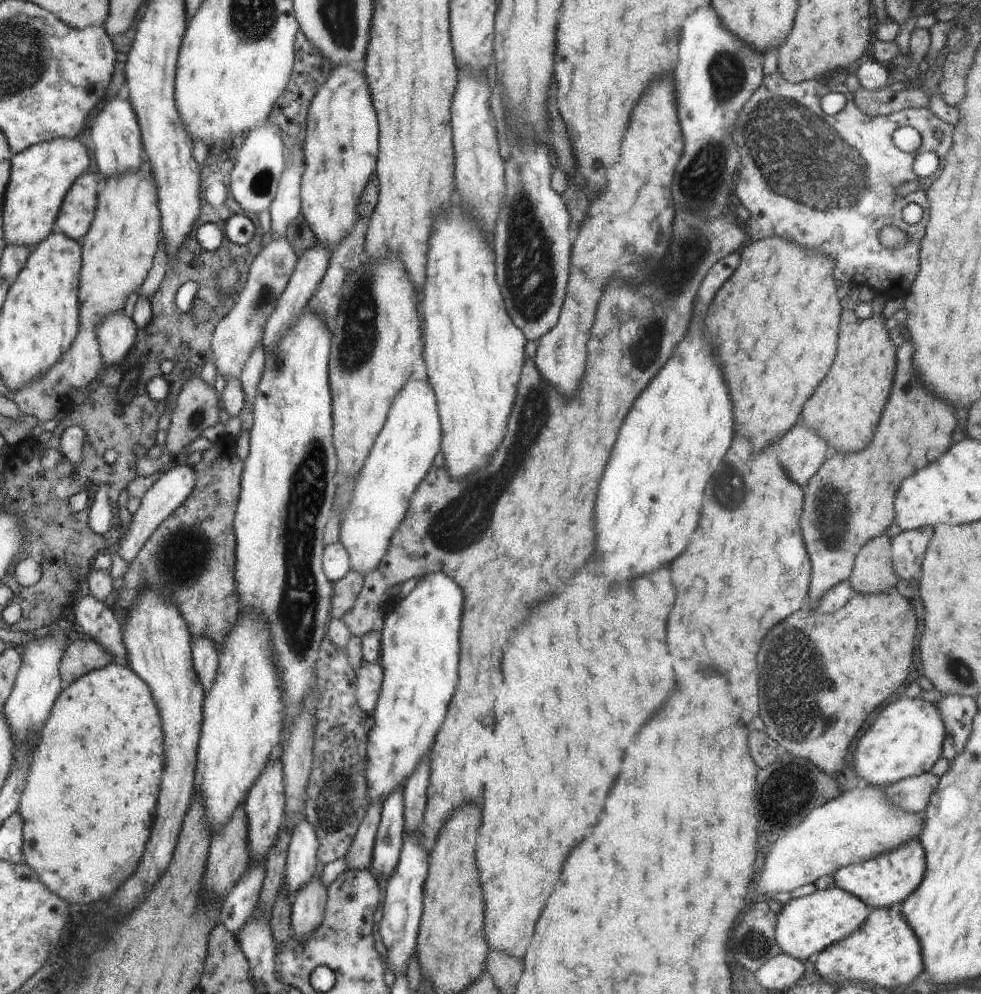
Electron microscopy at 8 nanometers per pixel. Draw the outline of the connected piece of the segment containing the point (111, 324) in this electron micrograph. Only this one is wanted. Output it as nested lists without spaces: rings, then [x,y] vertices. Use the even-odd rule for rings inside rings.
[[[116,312],[100,322],[96,335],[105,366],[120,364],[136,341],[137,328],[126,313]]]

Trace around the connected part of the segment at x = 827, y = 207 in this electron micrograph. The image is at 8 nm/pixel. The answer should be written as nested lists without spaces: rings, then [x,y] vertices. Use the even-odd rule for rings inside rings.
[[[776,70],[776,72],[771,76],[763,77],[760,88],[754,92],[754,94],[748,99],[748,102],[746,102],[742,107],[742,110],[737,113],[739,117],[737,118],[737,123],[733,129],[732,135],[734,142],[736,142],[736,146],[738,146],[738,152],[740,152],[740,170],[737,170],[737,172],[740,172],[740,174],[738,174],[738,176],[740,176],[740,178],[738,178],[740,184],[738,184],[738,188],[736,188],[736,194],[740,198],[742,206],[747,208],[750,213],[749,219],[743,222],[746,235],[749,235],[752,241],[759,241],[766,237],[780,237],[781,239],[789,240],[798,246],[810,248],[810,250],[814,250],[814,252],[822,252],[822,254],[826,254],[826,257],[832,258],[835,262],[834,278],[835,280],[838,280],[838,283],[842,282],[842,284],[846,284],[846,282],[848,282],[848,284],[854,284],[854,282],[856,282],[856,284],[860,284],[860,282],[862,282],[862,284],[868,284],[868,286],[874,290],[878,296],[883,296],[886,300],[892,298],[904,300],[906,295],[909,293],[910,287],[912,286],[919,269],[919,244],[924,236],[925,228],[929,219],[927,188],[932,184],[933,179],[938,173],[940,173],[940,169],[944,166],[946,153],[953,143],[953,130],[955,129],[955,126],[940,120],[929,108],[926,107],[921,109],[904,109],[896,111],[895,113],[890,113],[889,115],[870,116],[864,111],[861,111],[855,105],[853,94],[848,90],[848,88],[846,88],[845,84],[828,86],[823,84],[820,78],[810,79],[809,81],[801,83],[791,83],[788,82],[778,72],[778,70]],[[829,92],[841,92],[847,100],[844,109],[835,115],[827,115],[820,107],[820,99]],[[901,126],[911,126],[922,133],[922,142],[918,150],[907,153],[896,148],[893,141],[893,134],[894,131]],[[937,130],[940,130],[940,139],[936,139],[936,136],[934,136],[934,132]],[[923,152],[934,152],[934,154],[937,154],[939,158],[938,171],[927,177],[919,177],[912,170],[915,156]],[[906,182],[920,182],[920,189],[914,190],[914,192],[910,192],[909,194],[906,194],[906,196],[898,196],[898,194],[896,194],[896,188],[898,188],[900,184],[906,184]],[[910,202],[919,204],[923,210],[921,220],[915,225],[909,225],[904,221],[904,219],[902,219],[902,209],[907,204],[910,204]],[[884,226],[896,226],[896,228],[900,228],[902,232],[908,234],[910,237],[910,243],[900,249],[884,247],[878,240],[878,234]]]

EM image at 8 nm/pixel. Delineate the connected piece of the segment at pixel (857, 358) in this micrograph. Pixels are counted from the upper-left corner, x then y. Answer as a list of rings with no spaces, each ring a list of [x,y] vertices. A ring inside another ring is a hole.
[[[853,310],[841,312],[838,354],[822,386],[816,388],[802,410],[804,424],[816,430],[832,450],[862,450],[880,422],[894,380],[897,352],[884,322],[884,317],[860,321]]]

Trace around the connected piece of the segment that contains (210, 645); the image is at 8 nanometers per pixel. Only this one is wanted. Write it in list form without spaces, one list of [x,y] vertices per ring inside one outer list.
[[[191,636],[192,651],[194,652],[195,670],[199,672],[200,682],[204,691],[211,690],[212,684],[219,674],[218,651],[212,638],[206,636]]]

